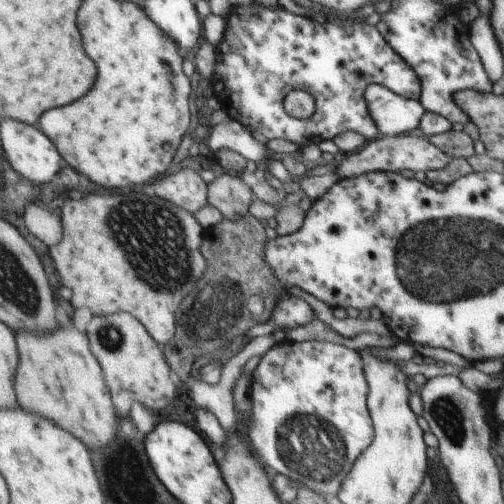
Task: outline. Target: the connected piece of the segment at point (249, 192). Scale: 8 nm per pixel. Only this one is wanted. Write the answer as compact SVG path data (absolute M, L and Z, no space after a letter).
M224 172L207 188L207 202L217 209L222 218L236 222L249 215L254 200L254 189L246 177L237 178Z

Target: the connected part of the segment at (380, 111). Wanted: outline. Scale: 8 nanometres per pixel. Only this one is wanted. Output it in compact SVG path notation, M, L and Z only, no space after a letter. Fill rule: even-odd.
M377 83L368 86L364 100L380 136L418 133L421 118L427 111L420 106L419 100L402 98Z

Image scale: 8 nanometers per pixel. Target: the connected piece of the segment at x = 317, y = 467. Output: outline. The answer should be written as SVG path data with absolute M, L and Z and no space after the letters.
M316 340L282 342L261 356L251 380L252 426L248 436L265 465L299 488L316 492L324 500L339 495L342 479L350 472L350 464L354 464L362 448L366 448L374 436L366 404L368 382L358 351Z

